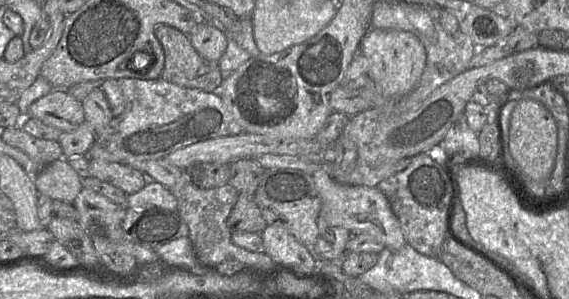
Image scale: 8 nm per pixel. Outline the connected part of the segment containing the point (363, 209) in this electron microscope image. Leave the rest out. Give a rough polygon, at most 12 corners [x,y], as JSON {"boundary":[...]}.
{"boundary":[[312,177],[319,216],[391,250],[406,244],[397,216],[377,187]]}

